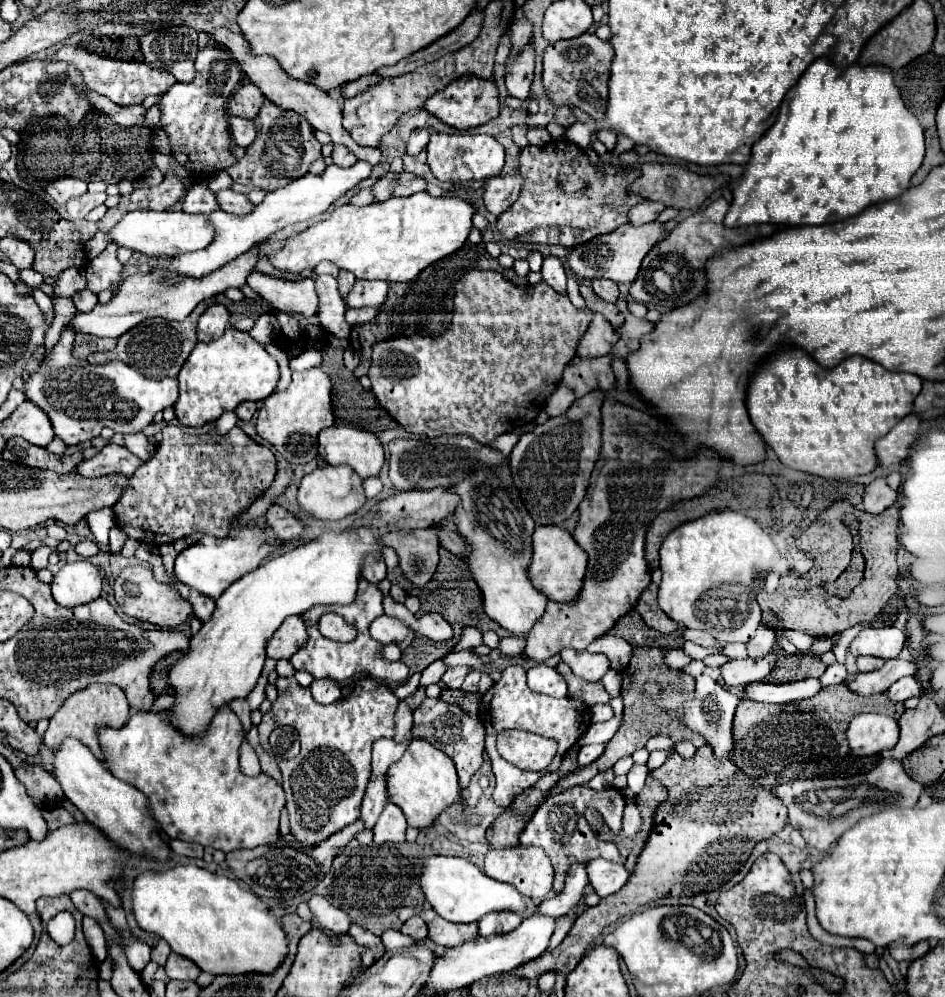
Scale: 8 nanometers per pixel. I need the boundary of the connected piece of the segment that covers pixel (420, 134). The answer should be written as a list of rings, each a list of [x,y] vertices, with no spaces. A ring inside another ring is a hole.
[[[415,129],[407,143],[407,155],[417,155],[429,143],[429,135],[431,133],[427,129]]]

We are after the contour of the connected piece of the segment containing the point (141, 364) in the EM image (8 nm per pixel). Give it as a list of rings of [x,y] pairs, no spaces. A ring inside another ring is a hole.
[[[215,297],[200,302],[193,313],[183,319],[183,321],[165,321],[161,317],[153,317],[147,319],[143,323],[139,323],[137,327],[129,329],[125,335],[119,337],[117,347],[113,351],[103,351],[103,353],[93,353],[89,355],[89,363],[105,363],[105,361],[123,361],[127,365],[133,365],[135,369],[139,369],[143,375],[153,377],[153,379],[161,379],[161,377],[177,377],[179,369],[183,367],[185,359],[189,357],[189,353],[193,351],[193,347],[197,345],[197,319],[201,316],[207,307],[215,303]]]

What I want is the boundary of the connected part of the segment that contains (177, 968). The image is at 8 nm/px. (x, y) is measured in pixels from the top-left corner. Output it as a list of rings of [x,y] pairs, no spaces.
[[[177,953],[169,955],[165,971],[167,971],[169,979],[181,979],[181,981],[195,981],[199,977],[199,973],[201,973],[197,965],[193,965],[189,959],[185,959],[185,957],[177,955]]]

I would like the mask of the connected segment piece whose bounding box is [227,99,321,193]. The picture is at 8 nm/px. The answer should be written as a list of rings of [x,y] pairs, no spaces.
[[[265,99],[257,119],[257,139],[247,147],[245,157],[227,169],[231,179],[241,185],[251,185],[271,193],[285,187],[287,183],[307,175],[309,165],[321,159],[321,145],[317,143],[311,125],[293,111],[283,111],[269,99]]]

